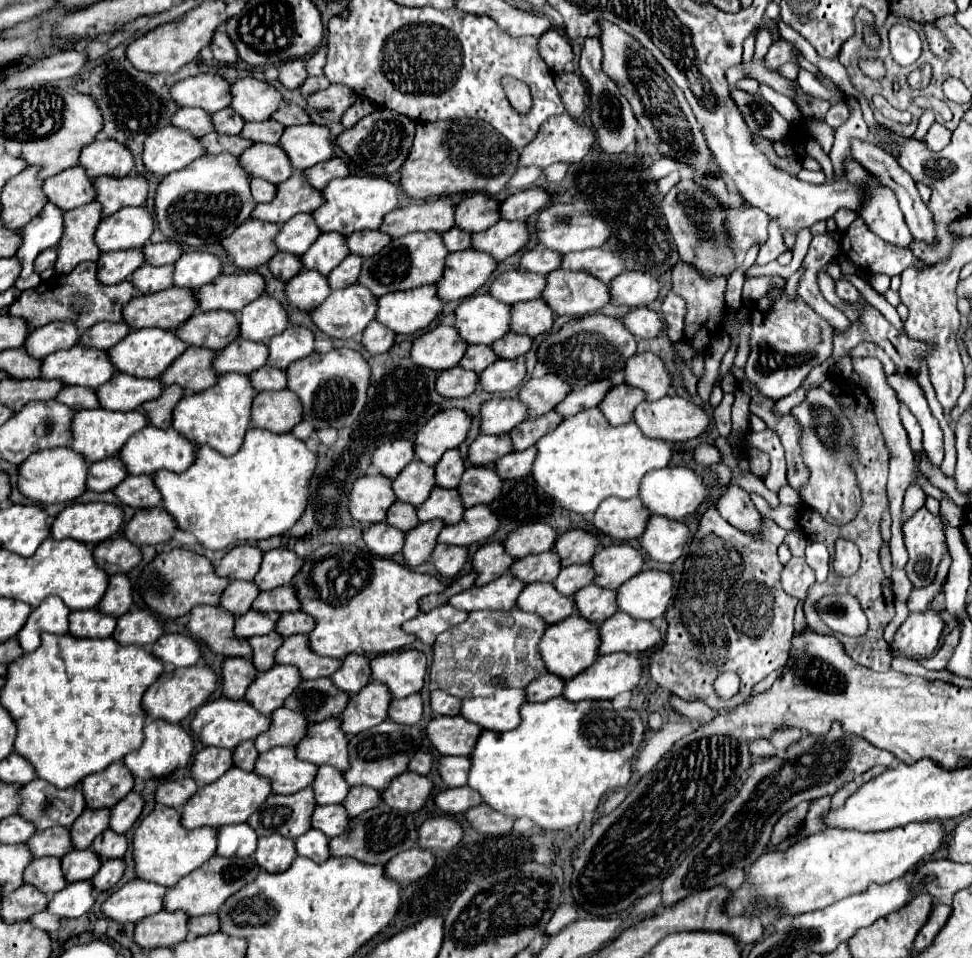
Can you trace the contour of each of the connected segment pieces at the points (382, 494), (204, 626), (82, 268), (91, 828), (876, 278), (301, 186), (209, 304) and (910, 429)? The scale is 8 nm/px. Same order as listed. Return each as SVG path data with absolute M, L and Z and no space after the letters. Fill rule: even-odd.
M367 474L355 480L349 498L349 512L361 524L385 520L387 508L395 502L391 480L381 474Z
M195 606L189 612L187 632L215 654L251 658L247 640L235 638L233 622L235 616L227 614L227 610L219 606Z
M81 262L71 274L57 274L51 280L41 282L37 288L21 292L19 300L15 300L7 312L11 316L23 318L29 328L39 328L55 320L69 320L77 326L79 332L83 332L97 322L121 322L121 310L133 296L137 296L137 290L129 282L103 286L95 278L95 262Z
M83 810L83 814L73 822L69 828L71 834L71 844L75 850L87 850L91 842L107 830L107 820L109 820L109 810Z
M871 274L869 284L871 284L879 294L885 294L885 292L889 290L889 276L885 276L885 274Z
M293 172L293 176L277 186L277 194L267 204L257 204L251 212L251 218L261 222L275 220L275 224L283 224L295 214L313 212L321 206L323 198L319 198L319 190L311 190L307 186L301 172Z
M239 272L239 274L221 274L203 288L195 290L197 308L201 312L209 310L227 310L239 314L243 306L257 300L263 294L265 282L257 272Z
M901 402L901 410L899 410L899 414L901 414L903 426L905 426L907 434L909 434L911 446L913 446L915 454L919 454L919 450L921 450L921 426L919 426L917 418L911 414L911 410L909 410L909 408L907 408L903 402Z

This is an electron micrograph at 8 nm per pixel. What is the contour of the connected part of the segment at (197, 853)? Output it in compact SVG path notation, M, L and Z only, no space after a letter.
M155 806L155 810L141 820L133 834L133 860L135 860L135 874L139 880L155 882L165 888L173 886L189 874L191 870L199 868L215 854L215 828L195 828L185 830L179 824L179 810Z

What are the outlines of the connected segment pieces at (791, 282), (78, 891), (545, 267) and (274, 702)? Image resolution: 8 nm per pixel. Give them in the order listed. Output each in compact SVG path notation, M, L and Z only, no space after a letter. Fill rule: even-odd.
M797 270L788 279L785 288L783 289L786 297L790 301L795 301L797 298L797 284L799 283L799 278L801 278L801 270Z
M73 882L59 890L47 904L45 912L61 918L79 918L95 902L95 892L91 882Z
M533 248L533 250L527 250L523 254L519 268L525 270L525 272L535 272L535 274L547 276L549 272L559 268L559 258L561 258L561 254L555 254L551 250Z
M275 664L273 668L257 674L257 678L245 692L245 700L255 710L269 716L273 710L283 706L283 700L287 698L287 694L295 690L295 686L299 686L299 682L301 676L295 670L295 666Z

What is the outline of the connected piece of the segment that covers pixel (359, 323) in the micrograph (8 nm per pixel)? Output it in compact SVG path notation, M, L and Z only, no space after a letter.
M359 284L331 292L325 302L311 312L313 324L327 336L339 340L357 340L373 318L375 296L367 294Z

